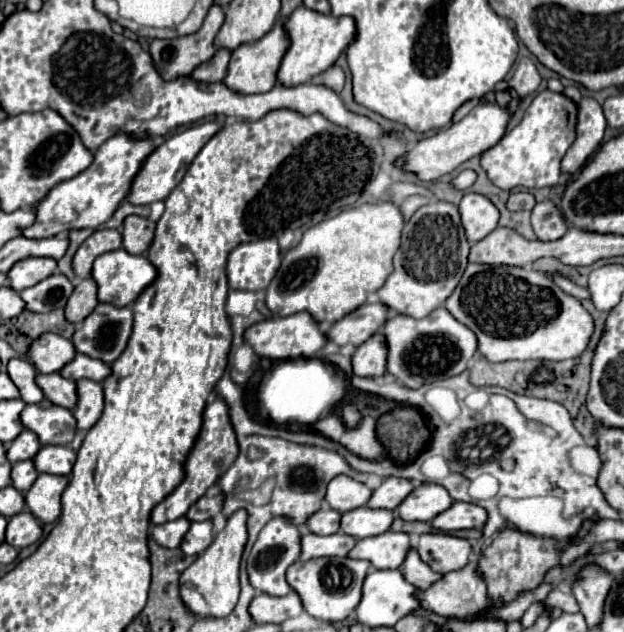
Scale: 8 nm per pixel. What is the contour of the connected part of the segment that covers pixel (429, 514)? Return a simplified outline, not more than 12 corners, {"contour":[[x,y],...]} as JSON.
{"contour":[[422,483],[398,505],[404,521],[432,521],[450,505],[442,485]]}

